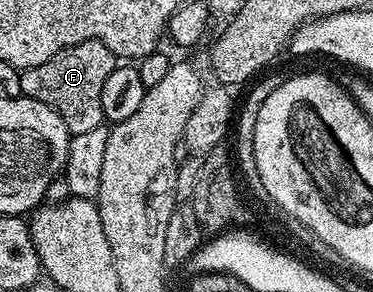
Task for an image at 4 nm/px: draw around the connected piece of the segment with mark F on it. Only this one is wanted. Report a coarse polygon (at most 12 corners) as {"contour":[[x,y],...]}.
{"contour":[[97,38],[20,71],[20,93],[58,112],[69,135],[104,121],[118,64]]}

